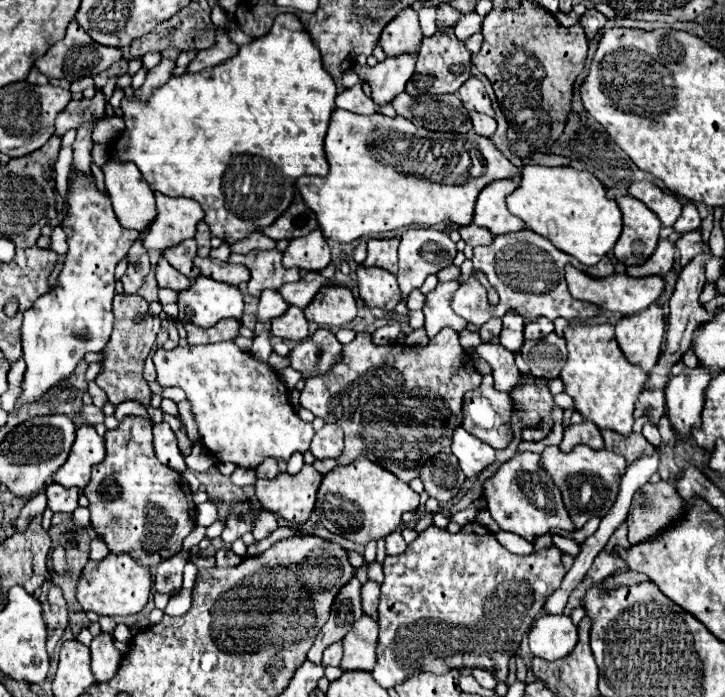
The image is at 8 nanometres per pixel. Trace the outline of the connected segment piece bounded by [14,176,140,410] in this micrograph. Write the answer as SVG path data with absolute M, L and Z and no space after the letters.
M76 176L68 190L68 202L70 212L62 226L68 236L70 250L66 254L58 286L54 286L50 294L40 296L32 308L24 312L22 346L26 372L22 380L22 394L18 396L14 410L20 410L24 404L38 402L52 386L66 380L86 352L102 352L110 340L114 324L114 268L140 238L138 232L120 226L108 196L96 190L94 178Z

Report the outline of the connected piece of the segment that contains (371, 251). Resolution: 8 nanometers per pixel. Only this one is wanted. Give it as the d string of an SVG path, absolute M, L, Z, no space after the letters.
M398 238L384 240L368 240L368 258L364 262L366 268L384 268L390 274L398 272Z

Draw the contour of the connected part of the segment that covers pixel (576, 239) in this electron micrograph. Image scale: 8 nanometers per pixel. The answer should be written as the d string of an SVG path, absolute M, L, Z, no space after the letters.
M526 164L522 170L522 184L508 196L508 210L514 216L522 218L526 222L526 228L548 238L560 252L574 256L584 266L598 264L600 258L606 256L614 248L624 226L622 212L616 200L610 200L606 196L606 188L602 186L602 182L594 174L586 170L576 170L570 166L548 168L548 166L538 166L538 164Z

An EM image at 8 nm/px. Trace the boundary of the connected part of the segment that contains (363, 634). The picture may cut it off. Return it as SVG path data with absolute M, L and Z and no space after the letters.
M362 616L358 622L352 624L350 632L342 640L344 644L344 658L340 668L344 672L372 672L376 664L376 640L378 640L378 622Z

